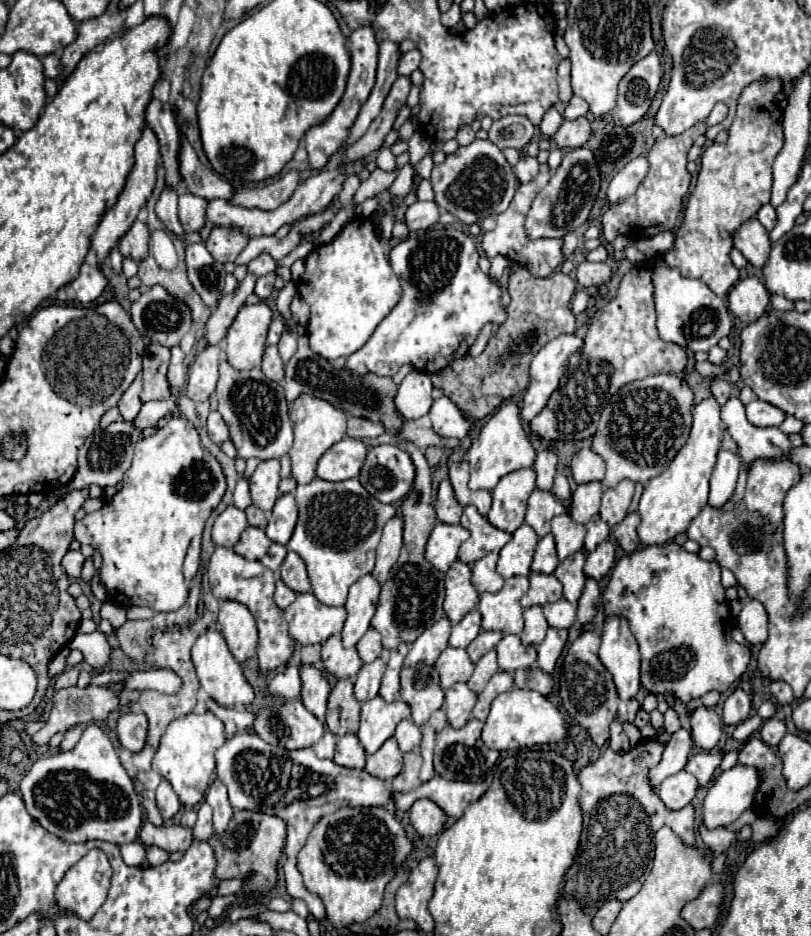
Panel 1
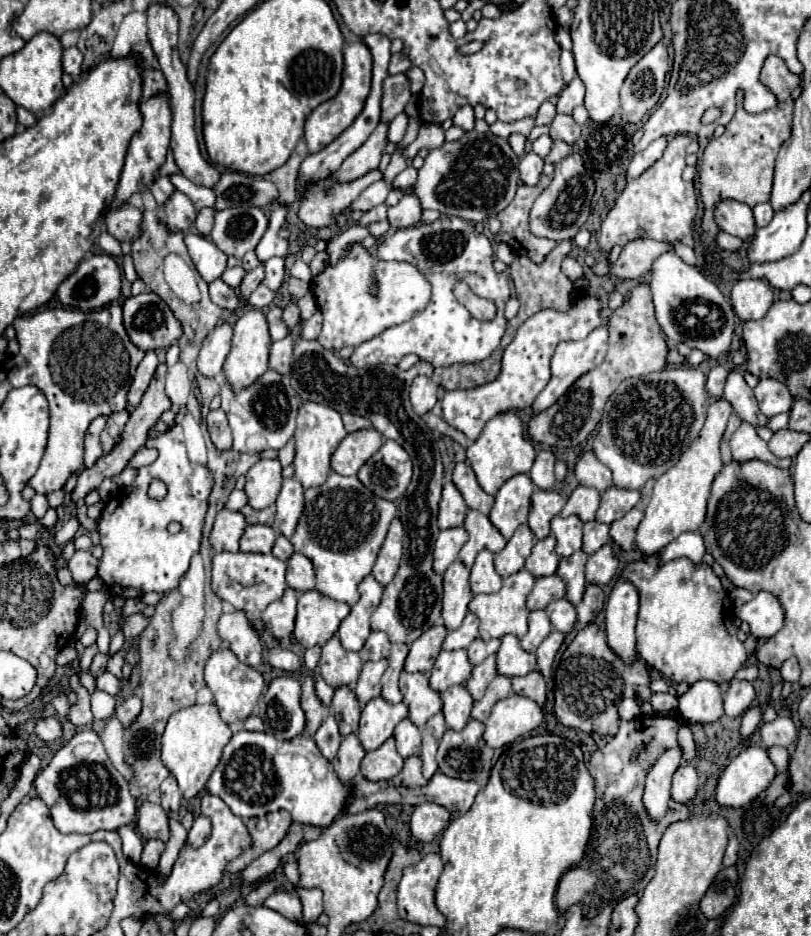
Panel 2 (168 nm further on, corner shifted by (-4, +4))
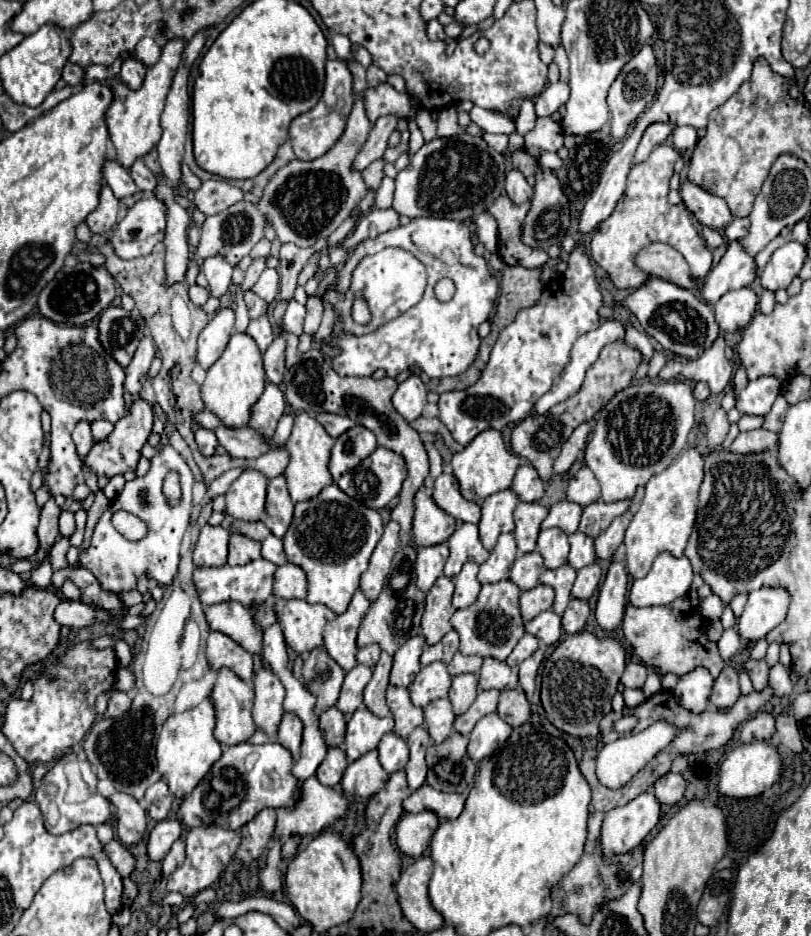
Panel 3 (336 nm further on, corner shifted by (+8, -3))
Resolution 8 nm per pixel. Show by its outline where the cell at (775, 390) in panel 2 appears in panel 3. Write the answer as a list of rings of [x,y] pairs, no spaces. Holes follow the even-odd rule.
[[[773,376],[751,380],[745,390],[737,394],[737,410],[751,416],[767,416],[775,398],[781,394],[781,382]]]

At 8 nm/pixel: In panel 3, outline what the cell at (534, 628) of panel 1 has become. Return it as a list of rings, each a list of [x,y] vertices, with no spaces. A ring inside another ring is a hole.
[[[525,632],[523,634],[523,638],[517,642],[517,646],[513,648],[513,652],[509,654],[509,658],[505,660],[511,668],[515,668],[519,662],[523,662],[525,658],[529,658],[535,650],[537,650],[537,644],[539,644],[539,640],[535,638],[535,636],[531,636],[529,632]]]

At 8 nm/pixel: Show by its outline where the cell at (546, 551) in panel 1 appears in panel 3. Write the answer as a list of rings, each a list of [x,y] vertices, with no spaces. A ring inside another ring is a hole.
[[[537,550],[527,552],[527,554],[519,554],[517,560],[511,566],[511,580],[521,588],[521,590],[531,590],[539,584],[539,576],[545,570],[543,566],[543,558]]]

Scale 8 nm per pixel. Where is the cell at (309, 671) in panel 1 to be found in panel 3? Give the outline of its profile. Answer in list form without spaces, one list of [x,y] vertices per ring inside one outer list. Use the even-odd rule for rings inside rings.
[[[287,712],[279,724],[277,740],[283,744],[287,750],[291,750],[293,758],[299,758],[299,748],[301,748],[301,736],[303,736],[303,722],[297,714]]]

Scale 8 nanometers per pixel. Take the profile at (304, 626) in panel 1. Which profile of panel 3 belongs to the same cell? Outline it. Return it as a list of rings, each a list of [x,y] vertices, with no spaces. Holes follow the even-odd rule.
[[[287,600],[283,610],[279,612],[279,622],[281,622],[283,634],[285,634],[287,646],[291,650],[295,650],[297,654],[303,654],[303,652],[309,652],[309,650],[321,646],[323,644],[323,628],[329,620],[335,620],[335,616],[337,614],[323,604],[309,604],[307,600]]]

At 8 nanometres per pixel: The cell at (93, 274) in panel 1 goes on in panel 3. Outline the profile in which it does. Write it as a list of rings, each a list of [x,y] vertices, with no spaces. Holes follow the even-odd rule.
[[[75,264],[73,268],[63,268],[55,274],[51,284],[39,294],[39,312],[57,324],[83,326],[97,318],[115,298],[115,280],[103,266]]]

